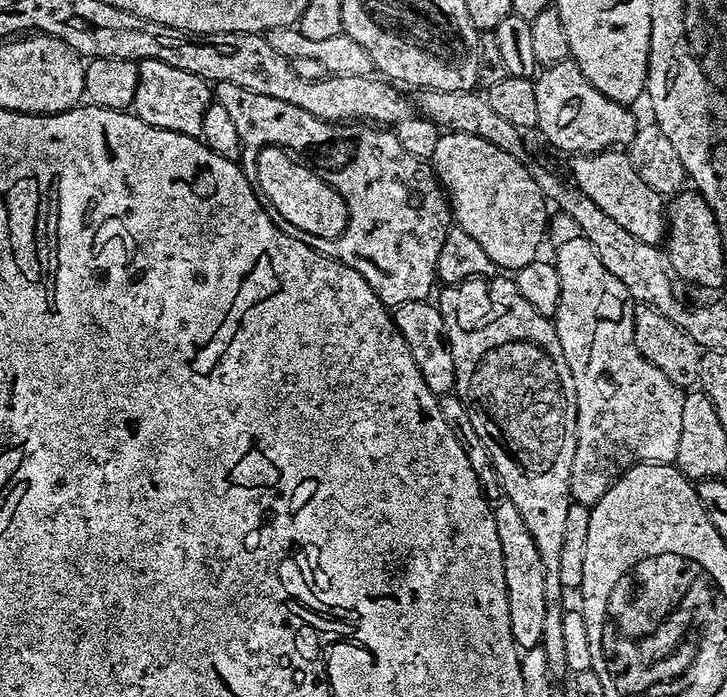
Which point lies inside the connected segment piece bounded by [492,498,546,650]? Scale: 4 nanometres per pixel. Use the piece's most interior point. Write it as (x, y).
(524, 574)

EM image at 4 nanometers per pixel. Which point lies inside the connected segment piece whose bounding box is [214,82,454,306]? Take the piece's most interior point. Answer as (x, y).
(398, 215)

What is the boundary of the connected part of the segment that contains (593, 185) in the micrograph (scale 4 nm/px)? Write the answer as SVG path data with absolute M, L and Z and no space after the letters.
M609 150L606 152L589 152L571 157L571 183L580 189L598 210L610 214L618 226L623 226L626 234L642 238L642 242L659 245L666 236L666 200L658 195L646 182L642 182L638 170L633 166L627 151Z

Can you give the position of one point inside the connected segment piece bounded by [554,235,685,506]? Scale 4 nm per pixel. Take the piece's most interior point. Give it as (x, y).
(627, 412)

